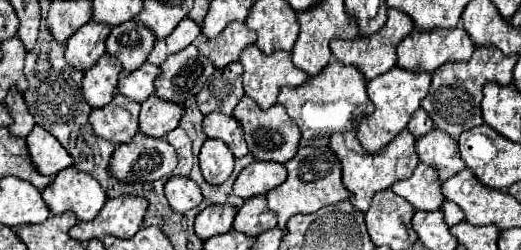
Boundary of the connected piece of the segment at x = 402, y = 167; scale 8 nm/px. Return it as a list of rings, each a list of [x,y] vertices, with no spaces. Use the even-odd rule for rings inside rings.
[[[356,129],[346,131],[346,133],[336,133],[330,139],[330,149],[336,153],[336,157],[342,163],[344,185],[352,193],[350,203],[358,211],[366,213],[368,207],[370,207],[370,201],[372,201],[374,193],[384,191],[388,187],[392,187],[396,181],[406,179],[406,177],[412,175],[414,167],[418,165],[418,155],[416,155],[416,149],[414,149],[414,141],[416,141],[416,137],[408,129],[404,129],[398,137],[394,137],[394,141],[390,141],[390,145],[386,145],[386,149],[382,149],[382,153],[366,153],[358,145]]]

